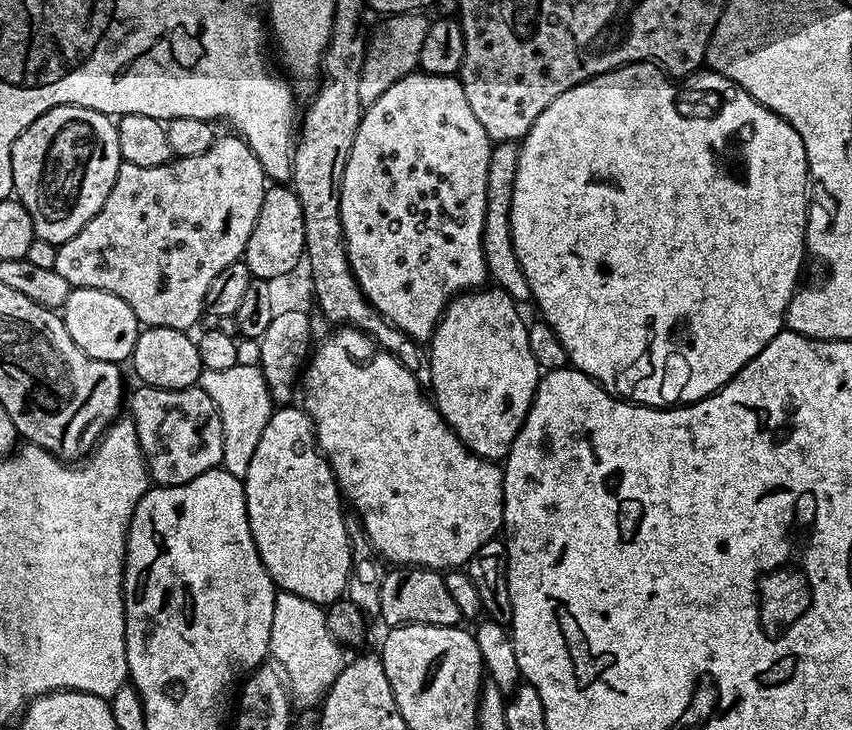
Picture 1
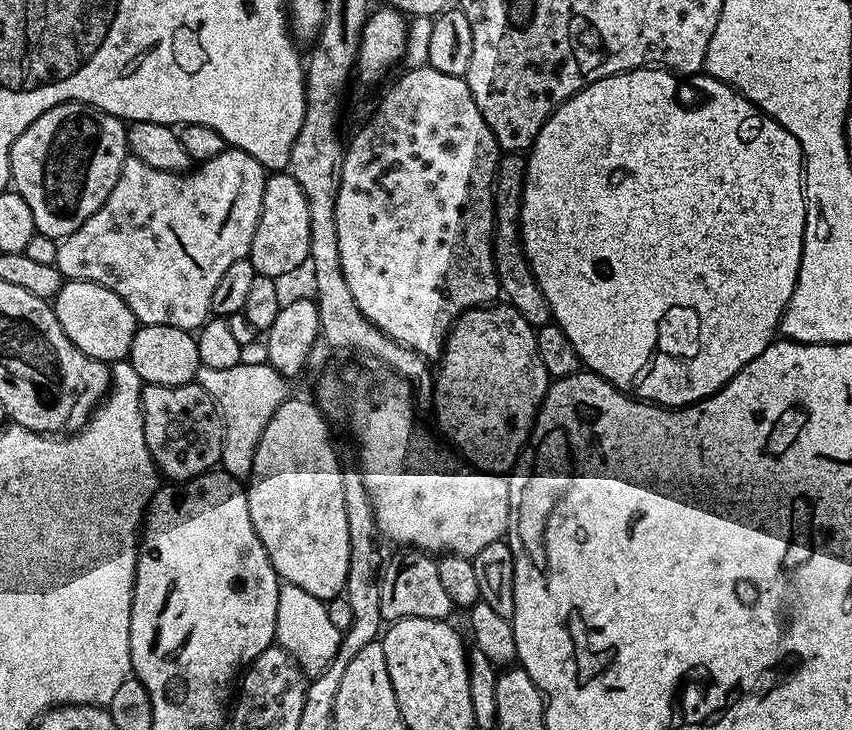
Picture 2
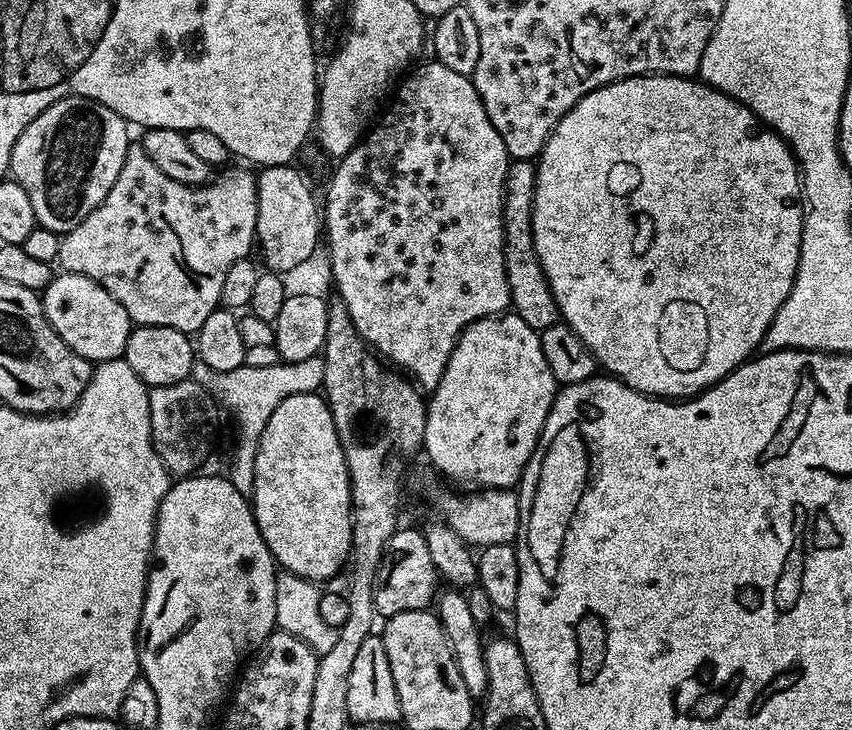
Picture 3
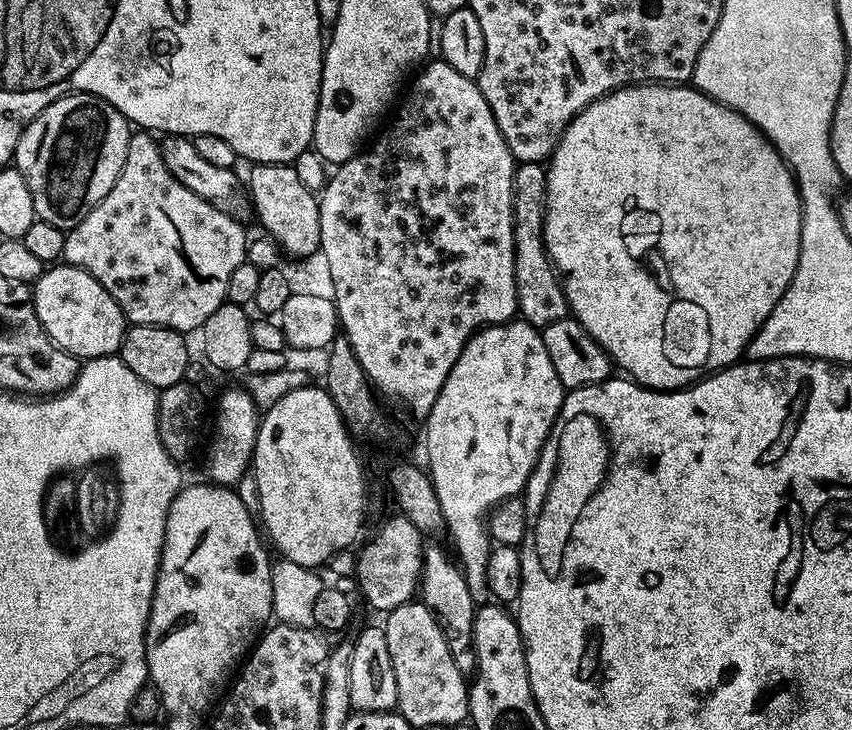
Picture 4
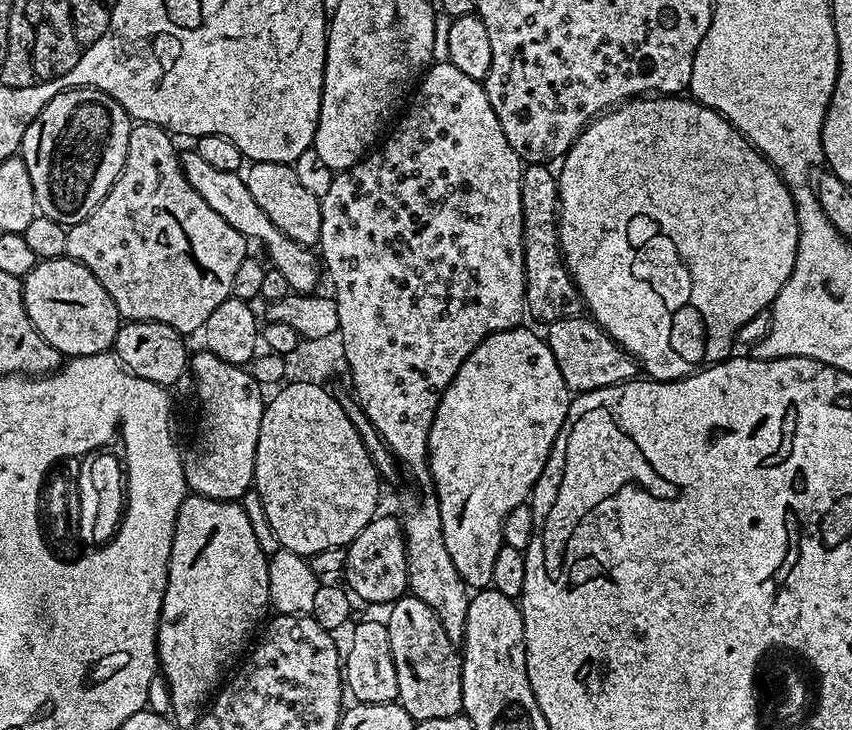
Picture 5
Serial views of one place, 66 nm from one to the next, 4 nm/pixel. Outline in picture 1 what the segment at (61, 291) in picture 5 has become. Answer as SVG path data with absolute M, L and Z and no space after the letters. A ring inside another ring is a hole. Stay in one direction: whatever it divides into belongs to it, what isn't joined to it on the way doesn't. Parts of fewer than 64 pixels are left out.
M73 288L66 298L62 315L66 330L70 330L70 338L78 342L82 351L90 354L90 358L108 360L112 364L120 364L131 357L142 331L141 322L134 310L130 310L122 298L106 294L106 290Z

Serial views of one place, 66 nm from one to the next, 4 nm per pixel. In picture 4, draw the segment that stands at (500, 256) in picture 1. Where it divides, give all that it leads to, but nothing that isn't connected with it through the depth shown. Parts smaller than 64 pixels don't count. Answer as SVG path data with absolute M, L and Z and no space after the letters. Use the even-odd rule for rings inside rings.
M541 162L517 163L514 174L514 276L516 306L525 324L537 330L550 322L569 319L568 298L562 277L548 257L544 245L544 219L548 197L548 170Z

